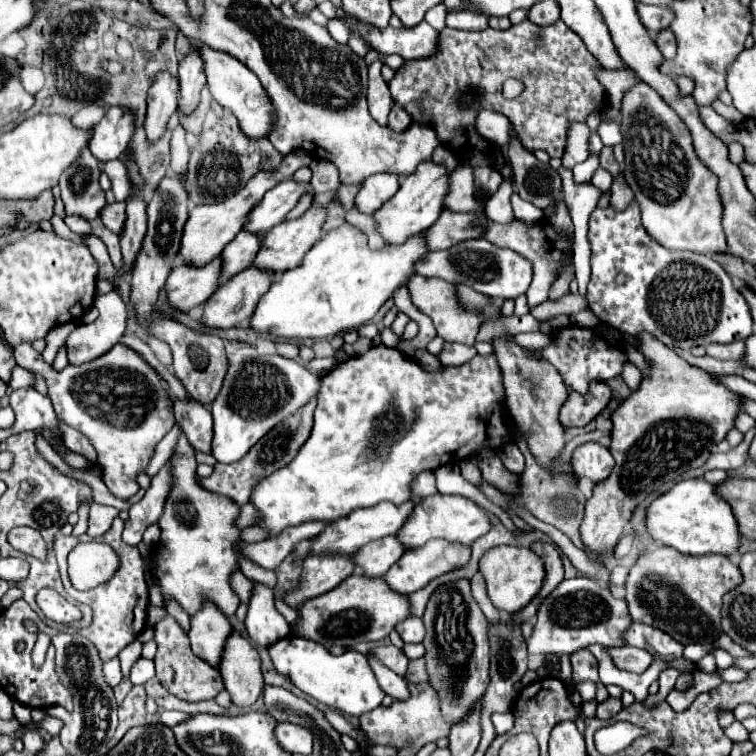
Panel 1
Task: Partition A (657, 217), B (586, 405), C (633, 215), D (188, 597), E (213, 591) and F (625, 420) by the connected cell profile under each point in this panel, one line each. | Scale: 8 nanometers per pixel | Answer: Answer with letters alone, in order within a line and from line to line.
A
B
C
D E
F

